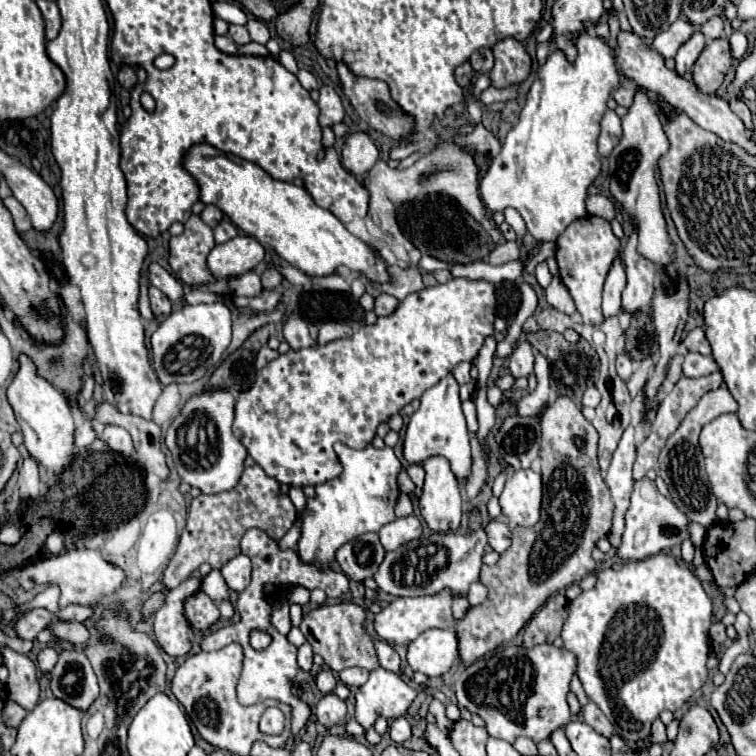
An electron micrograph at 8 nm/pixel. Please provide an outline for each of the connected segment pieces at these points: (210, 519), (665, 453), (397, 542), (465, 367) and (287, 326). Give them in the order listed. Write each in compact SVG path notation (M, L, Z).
M255 464L251 468L245 468L239 484L233 490L221 492L215 496L199 494L197 498L193 498L189 504L187 526L179 538L175 556L171 558L171 562L163 574L165 588L169 590L169 588L179 586L203 562L211 564L215 570L221 570L221 566L225 562L229 562L233 556L237 556L241 552L239 542L249 528L259 528L267 536L271 536L273 540L279 542L285 536L285 532L293 526L297 514L295 514L295 506L291 504L289 496L279 496L277 492L279 492L279 482L269 478Z
M721 386L717 390L705 392L703 398L697 402L697 406L683 418L679 428L669 436L665 448L661 450L661 456L659 456L659 476L667 484L673 504L689 520L699 522L705 528L709 528L713 522L717 522L717 516L715 516L717 498L713 496L711 486L709 486L709 478L705 474L703 454L701 454L701 448L699 448L699 432L701 432L703 424L715 420L717 416L721 416L725 412L735 412L735 410L737 410L737 400L729 394L727 388Z
M405 516L405 518L397 518L389 524L385 524L379 530L379 538L383 548L389 550L397 550L399 546L403 546L405 542L411 542L415 538L421 536L421 522L417 516Z
M461 362L461 364L457 364L457 366L453 368L453 376L455 376L455 380L457 380L459 384L465 384L465 382L471 380L471 376L469 376L471 366L473 366L473 362Z
M291 312L287 316L287 320L283 322L283 336L285 340L289 342L289 346L293 350L299 350L299 348L307 348L307 346L313 346L315 342L309 338L309 330L307 330L307 322L297 314L297 312Z

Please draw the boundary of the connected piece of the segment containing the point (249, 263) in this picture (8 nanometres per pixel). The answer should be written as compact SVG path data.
M239 234L229 242L217 244L207 258L207 266L217 278L227 278L253 270L263 258L265 248L253 236Z

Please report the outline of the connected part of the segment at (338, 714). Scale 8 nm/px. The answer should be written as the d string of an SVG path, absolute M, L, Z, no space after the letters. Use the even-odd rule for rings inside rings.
M335 692L325 694L315 706L317 722L321 722L327 728L331 728L333 724L341 724L345 720L345 714L347 714L347 706Z

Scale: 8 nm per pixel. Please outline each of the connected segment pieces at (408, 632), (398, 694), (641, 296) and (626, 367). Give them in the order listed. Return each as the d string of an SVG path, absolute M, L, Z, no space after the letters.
M441 590L441 594L433 596L417 596L417 598L395 598L391 604L387 604L377 616L375 616L375 632L379 638L393 642L393 644L409 644L413 642L421 632L429 628L441 628L451 630L455 620L451 614L451 602L453 594L449 590Z
M377 668L369 674L369 680L355 694L355 718L365 730L369 730L379 716L403 716L415 696L415 688L407 686L399 678L399 674L387 672L385 668Z
M633 232L629 234L621 256L625 260L627 272L627 286L623 290L623 310L627 312L647 310L655 290L657 266L653 266L653 262L637 254L637 234Z
M619 352L617 354L617 372L621 378L631 376L631 358L627 352Z

